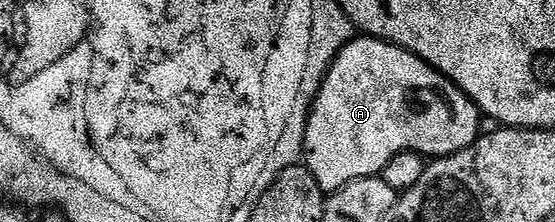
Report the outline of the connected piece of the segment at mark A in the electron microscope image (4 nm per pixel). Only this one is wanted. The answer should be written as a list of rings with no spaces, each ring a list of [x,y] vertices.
[[[357,35],[332,60],[322,87],[308,110],[302,161],[327,195],[346,187],[346,183],[354,179],[383,174],[386,163],[399,153],[418,153],[435,159],[469,149],[476,143],[476,117],[480,114],[480,108],[453,81],[418,55],[377,37]]]

